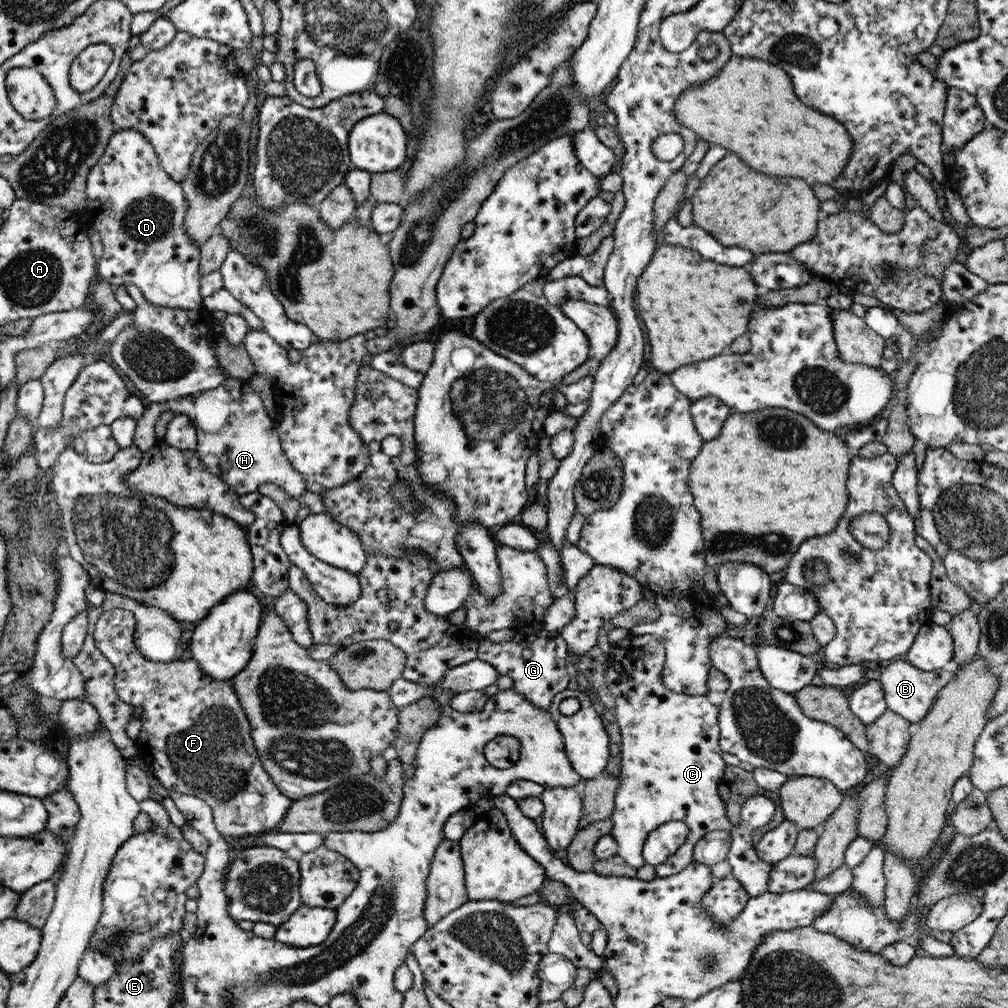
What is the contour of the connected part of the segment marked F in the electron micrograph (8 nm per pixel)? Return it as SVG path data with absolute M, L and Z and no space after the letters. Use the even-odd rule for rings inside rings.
M112 609L111 611L103 612L103 614L100 615L99 622L95 624L95 645L102 650L103 655L106 656L115 667L114 679L120 698L130 704L143 708L143 713L141 714L142 728L140 734L135 738L137 749L139 750L137 752L139 758L148 766L148 769L155 775L155 778L161 782L164 788L188 796L201 798L204 802L208 803L208 806L211 806L213 812L215 827L218 829L220 835L229 841L246 836L255 838L256 836L262 835L265 830L270 830L274 827L277 828L278 824L282 823L282 820L286 818L286 814L290 810L293 801L291 797L284 796L284 794L278 790L271 776L264 770L262 761L258 756L257 748L251 737L251 724L247 714L244 712L241 700L232 682L214 680L200 668L200 664L195 660L175 660L167 663L157 663L148 660L138 649L135 649L135 624L135 618L129 610Z

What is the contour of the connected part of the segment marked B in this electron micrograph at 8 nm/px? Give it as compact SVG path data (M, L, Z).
M898 660L884 665L880 674L880 682L885 692L887 709L896 712L912 723L920 722L932 706L938 693L952 680L954 672L939 669L938 671L926 672L912 666L910 662Z

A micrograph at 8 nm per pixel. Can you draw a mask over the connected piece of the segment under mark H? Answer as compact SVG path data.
M230 377L208 392L188 396L184 400L174 400L166 404L151 403L142 418L138 421L135 432L135 445L144 453L153 446L156 419L164 411L185 414L195 422L198 433L195 451L203 467L222 481L234 487L239 496L259 492L260 486L266 483L276 484L286 492L288 497L301 500L307 492L308 484L300 471L294 468L286 452L278 430L270 420L260 398L238 398L244 382L240 378Z

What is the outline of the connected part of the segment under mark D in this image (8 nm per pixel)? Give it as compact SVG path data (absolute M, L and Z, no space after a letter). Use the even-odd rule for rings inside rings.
M116 129L103 157L88 175L87 195L86 207L94 207L97 212L93 226L98 230L104 248L103 255L97 262L100 278L114 286L135 284L150 304L188 310L203 308L202 273L199 271L202 253L200 246L191 240L183 228L187 211L186 193L179 181L162 168L155 145L143 132L136 129Z

